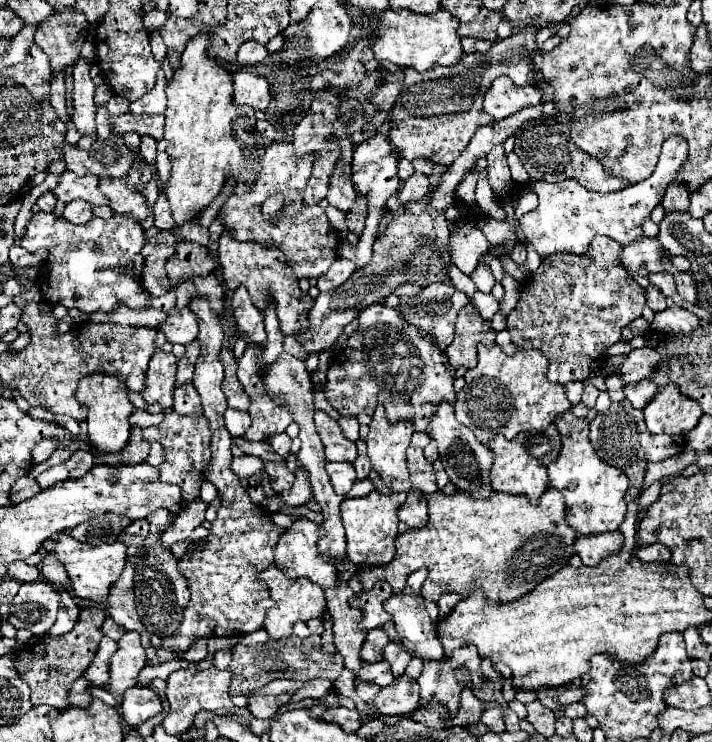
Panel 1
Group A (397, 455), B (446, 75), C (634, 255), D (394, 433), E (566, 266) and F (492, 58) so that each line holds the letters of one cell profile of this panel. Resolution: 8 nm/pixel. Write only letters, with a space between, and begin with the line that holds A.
A D
B F
C
E

